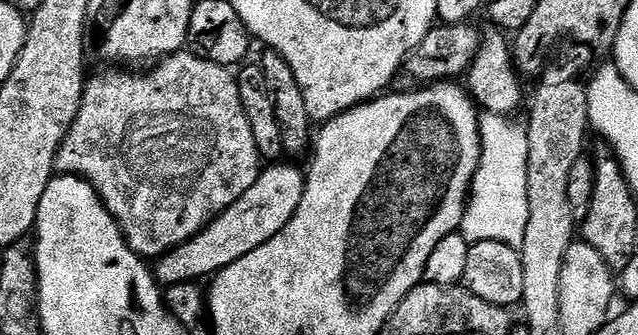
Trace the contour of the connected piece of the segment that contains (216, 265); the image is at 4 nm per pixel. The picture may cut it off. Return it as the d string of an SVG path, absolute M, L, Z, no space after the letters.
M273 163L262 168L261 174L251 183L251 191L243 195L227 211L213 218L188 242L175 246L169 253L156 258L155 276L162 286L178 285L188 281L200 282L201 277L212 278L221 269L227 268L235 259L251 255L255 247L263 247L295 215L303 199L306 174L293 165Z

